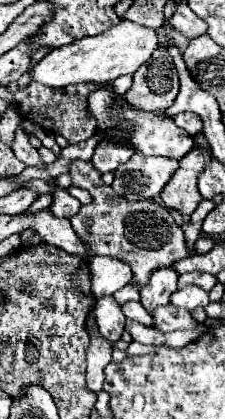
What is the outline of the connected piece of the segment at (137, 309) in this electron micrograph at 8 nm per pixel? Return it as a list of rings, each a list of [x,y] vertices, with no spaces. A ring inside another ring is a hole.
[[[126,301],[126,303],[122,305],[122,313],[124,313],[128,319],[134,319],[134,321],[138,321],[138,323],[142,323],[142,325],[152,327],[150,313],[148,313],[140,303],[136,303],[136,301]]]

